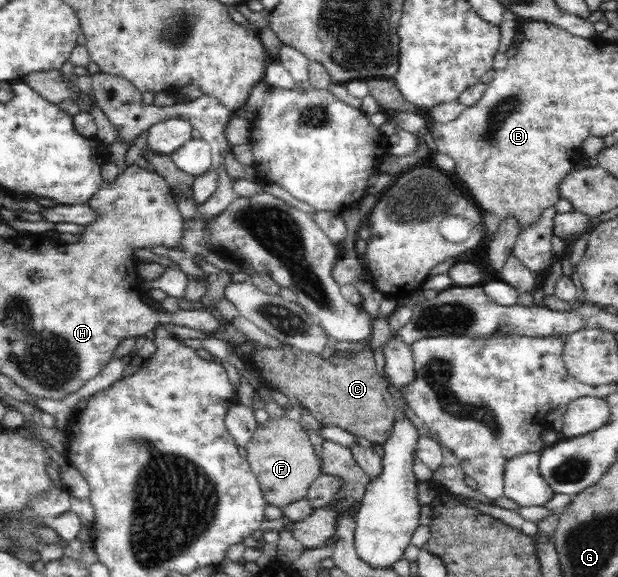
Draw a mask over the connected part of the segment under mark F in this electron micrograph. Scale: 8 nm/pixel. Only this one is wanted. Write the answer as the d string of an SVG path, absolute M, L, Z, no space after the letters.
M287 417L271 418L265 424L258 424L249 443L244 445L247 451L244 459L260 483L265 502L267 505L279 506L282 516L285 516L286 505L307 497L309 487L321 473L317 464L317 454L304 428L305 426Z

